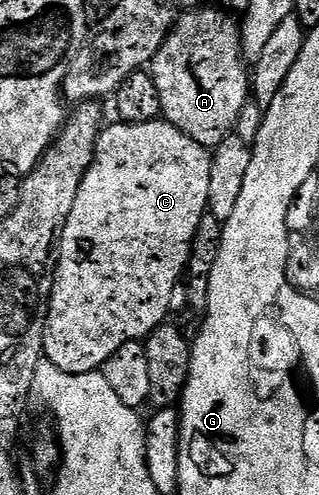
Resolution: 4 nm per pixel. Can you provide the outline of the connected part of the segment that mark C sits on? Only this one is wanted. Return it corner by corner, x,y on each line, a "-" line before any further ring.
165,119
135,125
113,124
107,124
98,137
94,162
84,175
84,183
80,183
80,191
76,194
76,204
72,206
72,215
68,215
68,223
64,223
60,240
56,245
56,264
53,266
54,286
50,292
50,310
44,327
42,351
45,360
56,363
60,371
69,373
92,373
101,370
102,364
113,353
120,351
124,343
142,341
149,337
152,331
156,331
156,327
167,324
169,317
166,316
169,315
170,304
174,301
174,288
177,287
178,280
180,280
180,285
190,264
190,248
192,239
196,235
196,227
200,227
200,219
208,213
208,179
212,175
211,150
196,143
196,139
188,139
184,131
180,131

